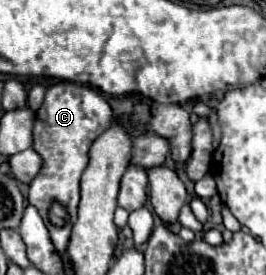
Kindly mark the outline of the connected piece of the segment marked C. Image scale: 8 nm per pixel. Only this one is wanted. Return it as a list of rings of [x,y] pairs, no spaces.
[[[59,82],[47,88],[45,92],[45,100],[41,104],[41,108],[35,112],[35,126],[33,126],[33,150],[41,156],[43,166],[39,170],[39,174],[33,178],[31,188],[29,188],[29,204],[35,206],[41,214],[41,218],[45,220],[49,232],[51,232],[51,240],[55,244],[55,248],[63,254],[69,242],[69,234],[71,234],[71,226],[77,220],[77,204],[79,204],[79,178],[81,172],[87,166],[87,152],[91,142],[111,126],[111,106],[107,104],[107,100],[103,96],[99,96],[93,88],[83,86],[83,84],[73,84],[73,82]]]

